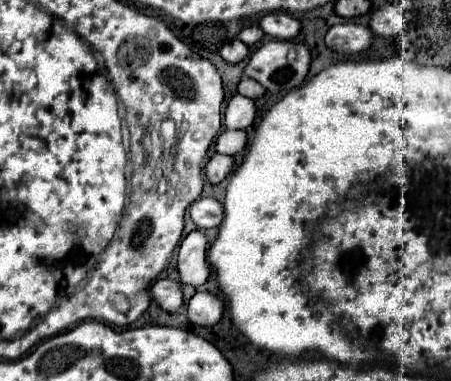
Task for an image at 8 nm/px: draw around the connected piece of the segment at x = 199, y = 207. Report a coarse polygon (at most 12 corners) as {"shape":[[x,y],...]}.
{"shape":[[200,197],[190,205],[198,229],[222,223],[224,209],[214,197]]}

